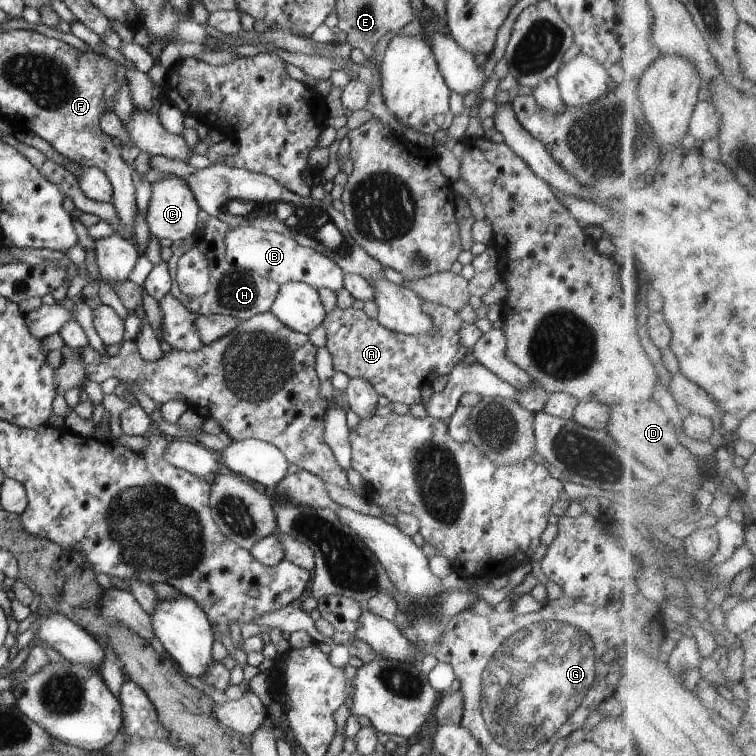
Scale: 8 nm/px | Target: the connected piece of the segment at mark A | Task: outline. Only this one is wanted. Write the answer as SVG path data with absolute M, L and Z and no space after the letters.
M423 301L423 311L434 321L435 330L432 335L405 335L384 328L377 320L368 318L363 310L353 307L332 309L323 320L327 332L325 347L330 351L335 372L344 372L349 378L360 377L368 380L379 395L384 395L390 402L402 402L406 406L422 402L420 391L422 386L430 386L444 373L451 373L452 369L462 361L469 349L460 342L460 328L464 323L455 310L451 308Z

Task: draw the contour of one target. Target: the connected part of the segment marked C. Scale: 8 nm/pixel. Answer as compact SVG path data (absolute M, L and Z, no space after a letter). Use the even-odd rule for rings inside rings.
M168 175L151 184L151 197L145 219L151 235L159 240L168 238L176 242L187 239L197 229L200 211L192 189L182 177Z

